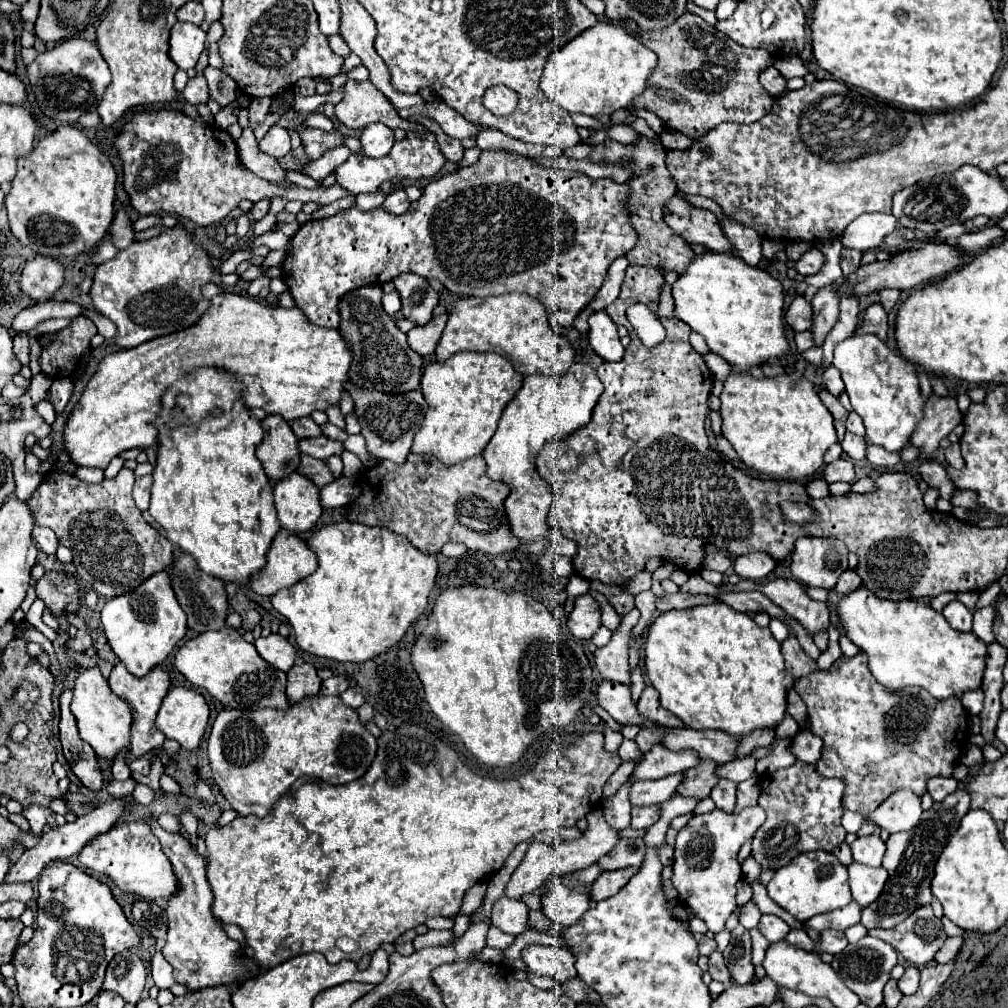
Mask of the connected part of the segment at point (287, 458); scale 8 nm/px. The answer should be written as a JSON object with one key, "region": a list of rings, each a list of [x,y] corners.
{"region":[[[268,415],[262,423],[264,441],[256,449],[256,457],[260,459],[268,479],[276,483],[296,471],[300,461],[298,439],[292,433],[290,425],[278,415]]]}

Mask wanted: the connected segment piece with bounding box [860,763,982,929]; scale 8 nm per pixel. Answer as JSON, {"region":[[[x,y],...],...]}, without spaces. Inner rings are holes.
{"region":[[[978,763],[970,769],[970,773],[962,779],[962,783],[958,785],[958,789],[954,793],[950,793],[944,801],[934,803],[928,811],[924,811],[920,823],[914,829],[890,835],[890,839],[886,843],[884,865],[882,865],[888,871],[888,881],[884,885],[884,893],[880,893],[880,897],[872,905],[862,909],[860,923],[866,929],[874,929],[874,927],[892,929],[898,923],[902,923],[914,909],[918,909],[922,905],[928,905],[932,901],[930,881],[934,877],[934,863],[936,863],[940,851],[944,849],[944,845],[948,841],[948,835],[958,829],[960,819],[970,809],[970,797],[968,797],[964,785],[980,771],[980,765],[982,763]]]}

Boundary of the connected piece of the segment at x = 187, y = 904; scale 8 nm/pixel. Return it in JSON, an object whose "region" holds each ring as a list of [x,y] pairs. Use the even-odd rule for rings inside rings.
{"region":[[[148,817],[148,819],[150,819],[148,825],[152,833],[158,837],[162,845],[162,853],[170,859],[174,873],[180,881],[180,887],[174,893],[174,897],[168,899],[168,907],[166,907],[168,937],[162,949],[164,959],[174,969],[176,983],[184,985],[190,993],[194,993],[194,991],[218,987],[218,985],[242,985],[244,981],[254,979],[260,973],[260,967],[256,965],[254,959],[248,959],[240,951],[240,943],[232,941],[224,933],[220,921],[216,921],[216,917],[210,911],[214,895],[206,881],[204,859],[198,855],[194,847],[190,847],[186,835],[168,833],[156,823],[156,817]]]}

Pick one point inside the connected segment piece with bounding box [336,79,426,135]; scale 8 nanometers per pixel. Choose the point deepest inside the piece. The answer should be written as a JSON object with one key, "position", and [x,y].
{"position":[362,104]}

